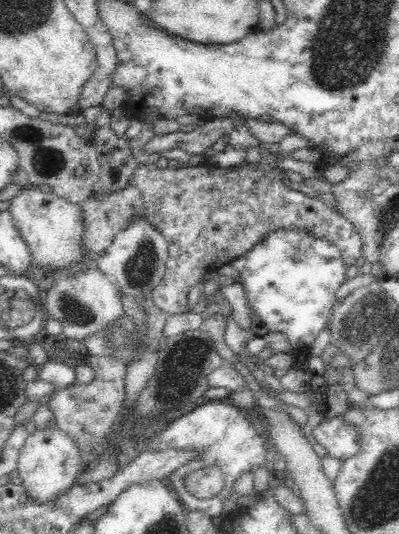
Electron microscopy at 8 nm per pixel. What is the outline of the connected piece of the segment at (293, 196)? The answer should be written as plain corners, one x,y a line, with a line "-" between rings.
205,160
204,163
197,166
181,166
179,168
159,168
155,163
138,164
135,168
134,176
131,176
130,181
123,189
102,193
92,192
84,201
78,203
80,206
80,215
83,220
83,236
81,236
81,240
79,240
79,250
81,252
97,252
97,254
103,254
103,252
105,252
113,243
113,240
115,240
119,234
122,234
133,222
136,222
139,218
147,220
147,223
149,223
159,235
163,235
163,239
165,239
168,246
168,259
166,262
165,276
163,276
161,284
159,284
151,294
155,306
157,306
161,312
165,312
168,316
187,312
189,310
189,306
187,305
187,295
189,294
189,290
191,290
197,282
203,279
206,274
217,271
221,266
230,263
234,258
245,254
253,245
257,244
259,240
263,240
263,236
267,236
267,232
273,232
275,228
305,228
308,232
311,232
320,238
325,238
332,244
335,244
335,246
339,248
339,251
341,251
343,261
345,261
347,268
351,265
355,265
357,258
362,255
362,246
364,245
357,228
349,222
345,216
343,217
334,213
333,207
327,206
326,203
321,201
318,197
309,197
302,191
297,191
289,187
289,185
287,185
287,182
289,181
290,179
288,174
286,174
286,170
279,168
279,166
272,166
266,161
260,161
257,165
245,161
242,164
237,164
237,166
231,166
230,168
220,168
210,160

